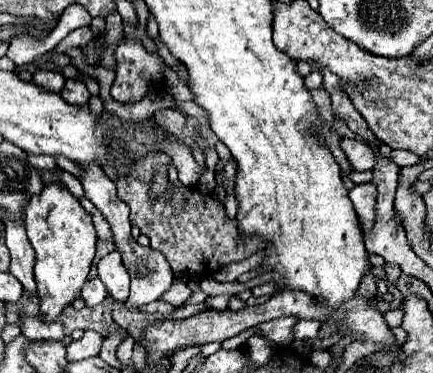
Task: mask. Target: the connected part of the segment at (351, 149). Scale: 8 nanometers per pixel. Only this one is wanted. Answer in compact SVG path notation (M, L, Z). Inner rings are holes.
M342 138L342 150L348 156L354 170L372 170L374 164L376 164L374 150L360 140Z

